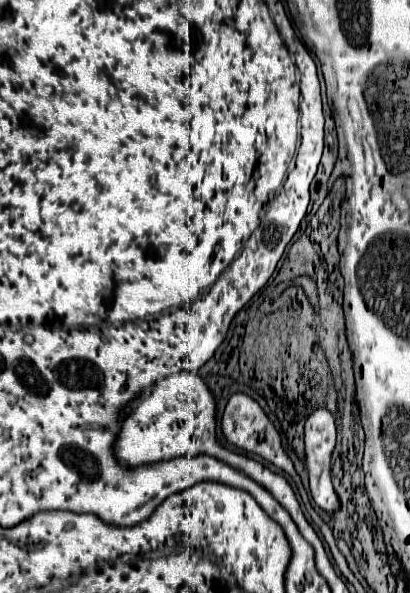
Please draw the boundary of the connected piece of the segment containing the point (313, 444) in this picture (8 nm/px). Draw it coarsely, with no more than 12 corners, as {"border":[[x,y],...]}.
{"border":[[316,408],[304,424],[304,456],[314,502],[340,508],[330,458],[336,446],[332,412]]}

